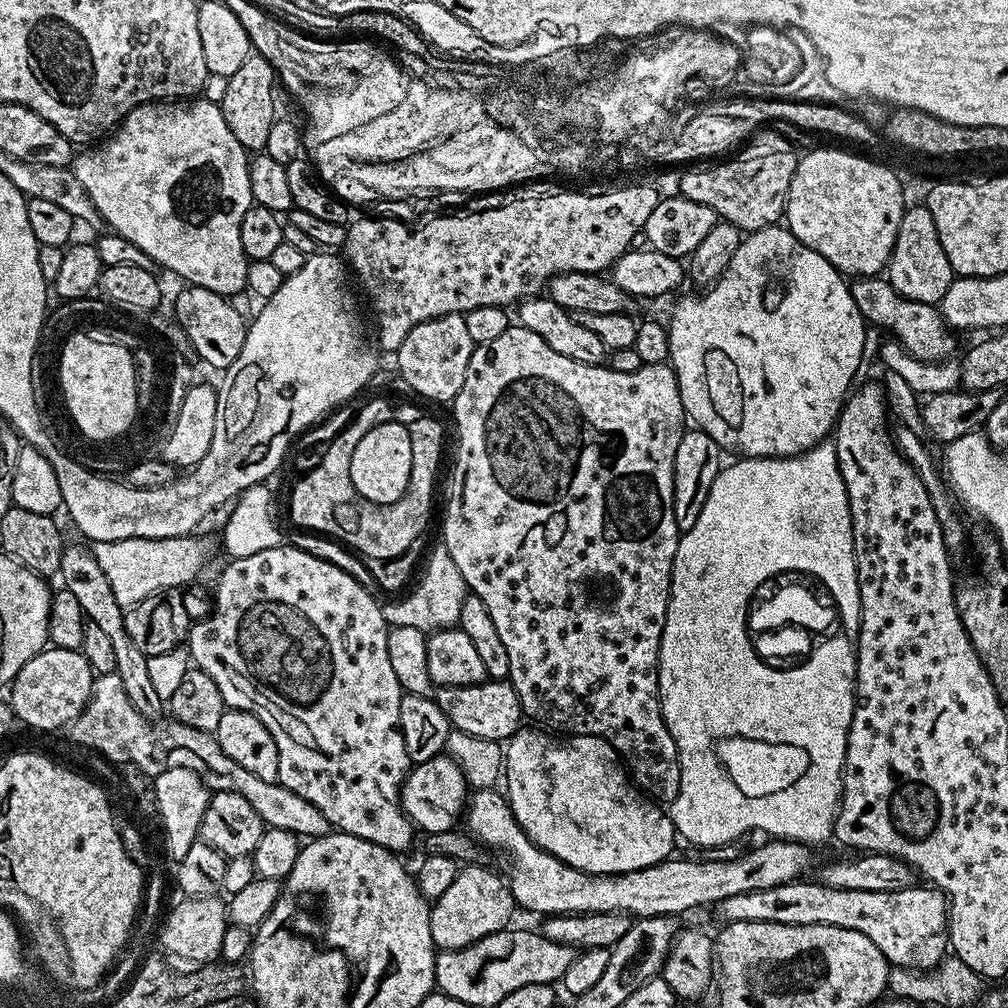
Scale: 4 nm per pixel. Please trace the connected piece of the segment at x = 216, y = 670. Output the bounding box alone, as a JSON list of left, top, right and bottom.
[186,548,414,854]

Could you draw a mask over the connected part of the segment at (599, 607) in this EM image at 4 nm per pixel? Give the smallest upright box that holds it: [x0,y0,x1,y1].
[442,326,686,806]

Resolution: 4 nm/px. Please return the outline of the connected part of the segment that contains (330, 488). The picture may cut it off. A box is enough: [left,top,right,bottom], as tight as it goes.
[292,400,434,562]

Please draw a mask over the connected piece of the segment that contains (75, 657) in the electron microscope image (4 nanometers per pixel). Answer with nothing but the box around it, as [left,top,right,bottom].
[10,647,94,732]

